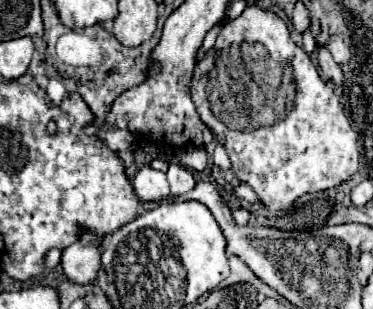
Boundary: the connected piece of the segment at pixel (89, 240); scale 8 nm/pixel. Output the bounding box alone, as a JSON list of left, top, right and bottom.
[62,230,102,284]

